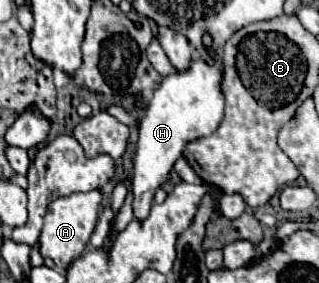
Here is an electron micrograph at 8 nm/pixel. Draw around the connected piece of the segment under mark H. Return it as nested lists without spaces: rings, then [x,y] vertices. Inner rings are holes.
[[[220,53],[214,55],[214,65],[208,65],[204,59],[194,59],[190,69],[184,73],[174,73],[162,79],[160,87],[154,91],[148,107],[146,107],[146,115],[140,119],[140,139],[136,143],[136,153],[134,153],[134,161],[132,161],[132,175],[130,175],[130,189],[134,195],[132,201],[132,209],[134,209],[134,217],[138,221],[146,219],[146,215],[150,213],[152,207],[152,199],[156,189],[160,189],[168,179],[170,179],[170,171],[174,167],[174,163],[182,157],[184,147],[198,139],[198,137],[206,137],[212,135],[224,115],[224,95],[220,91],[220,79],[222,79],[222,57]]]

